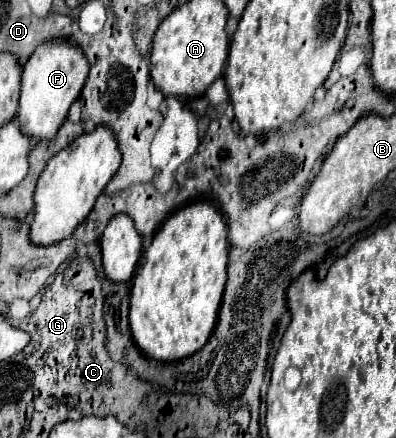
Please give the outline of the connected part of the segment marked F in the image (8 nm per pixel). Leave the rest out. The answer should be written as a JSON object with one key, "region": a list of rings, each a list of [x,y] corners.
{"region":[[[55,38],[35,48],[21,76],[21,98],[19,98],[19,112],[17,112],[21,130],[31,138],[51,140],[57,134],[63,120],[67,118],[69,106],[79,98],[87,74],[89,74],[89,62],[79,46]]]}

